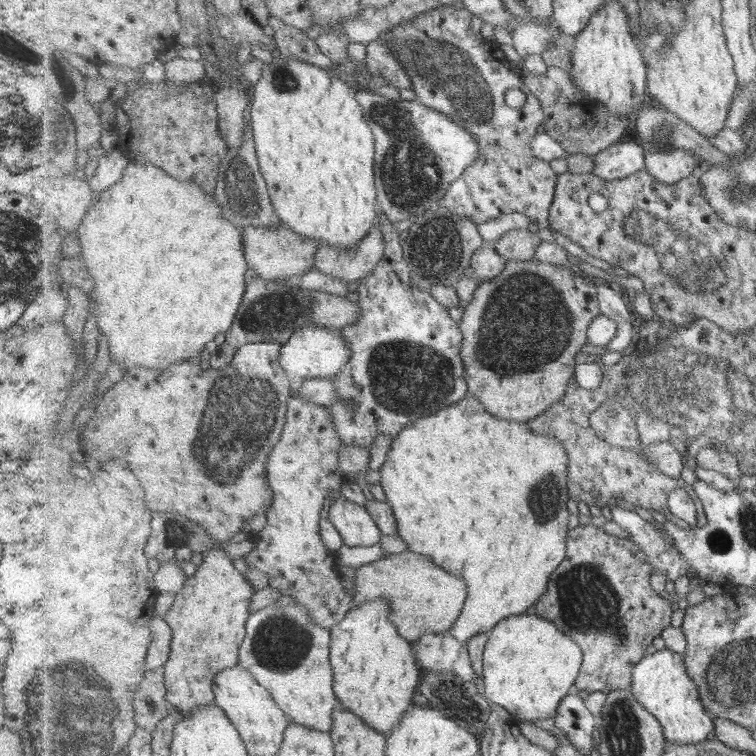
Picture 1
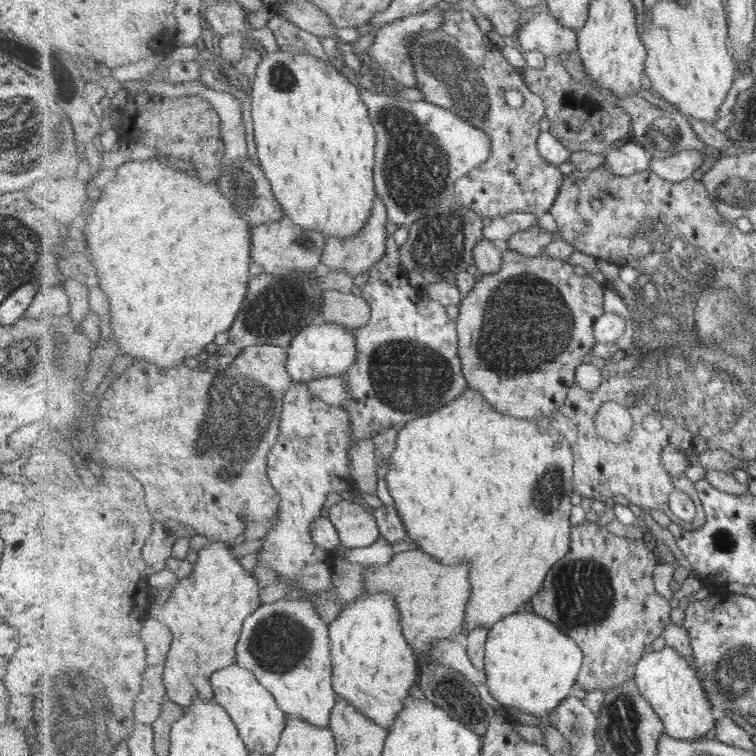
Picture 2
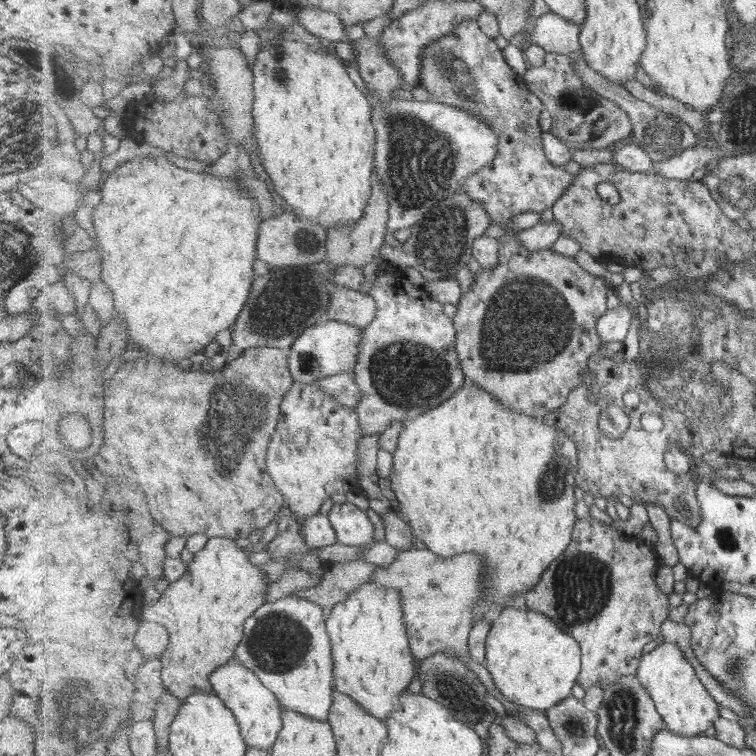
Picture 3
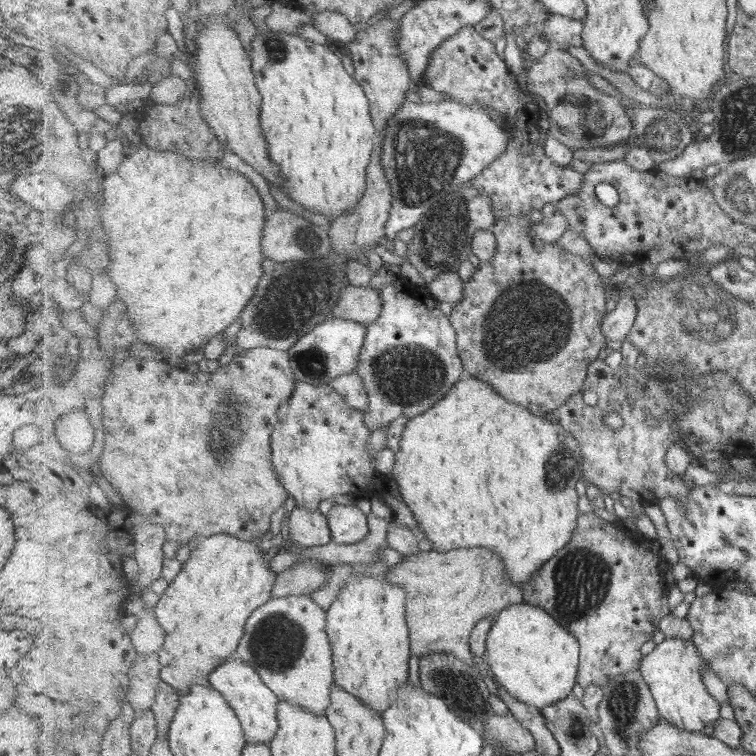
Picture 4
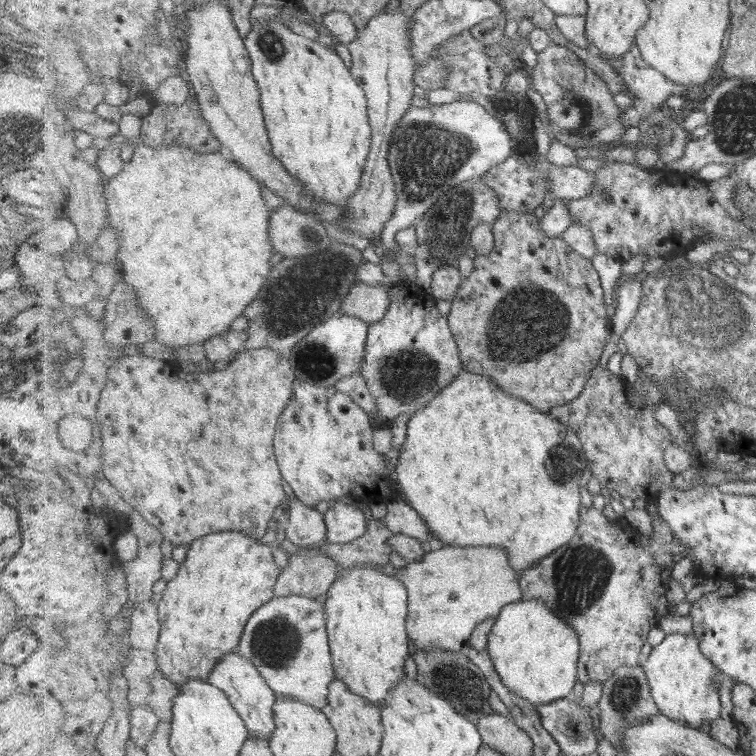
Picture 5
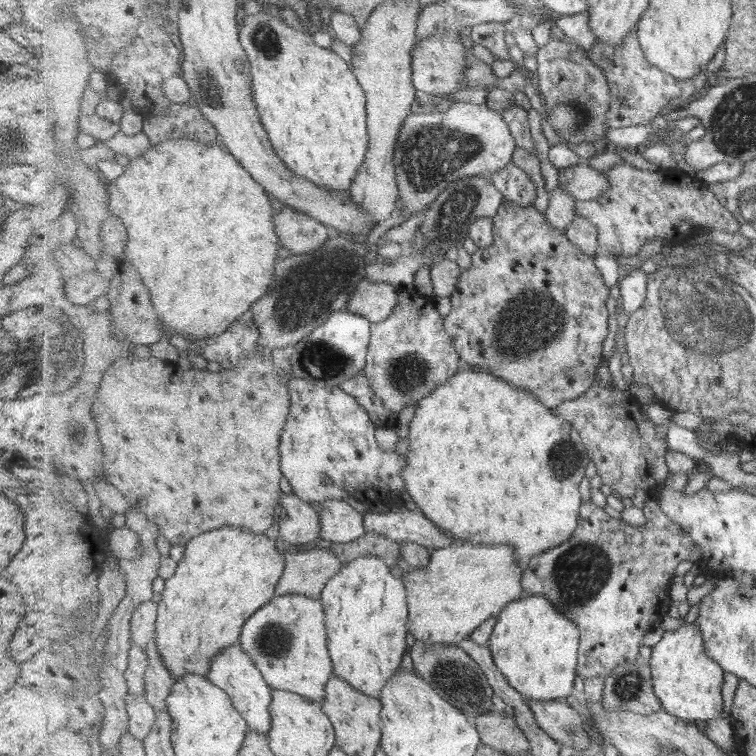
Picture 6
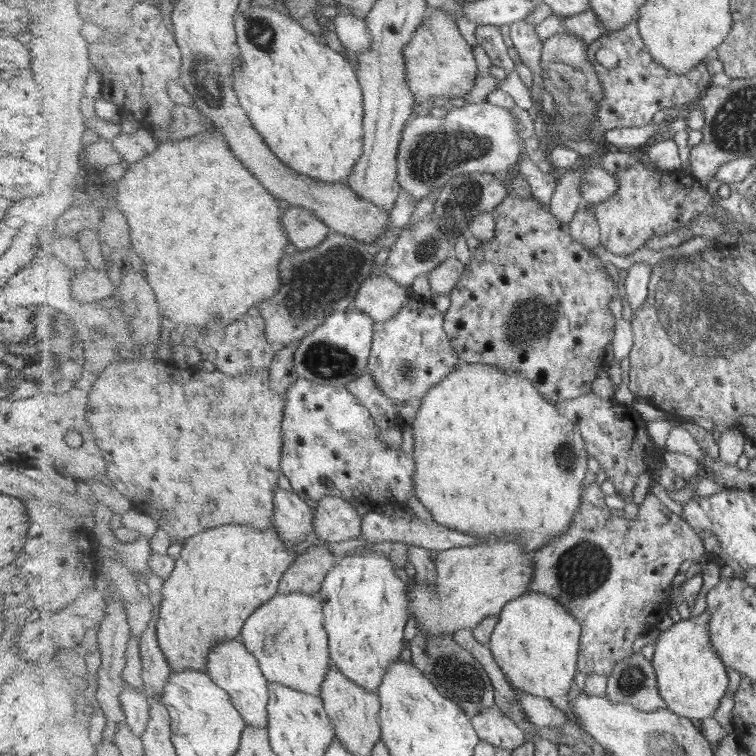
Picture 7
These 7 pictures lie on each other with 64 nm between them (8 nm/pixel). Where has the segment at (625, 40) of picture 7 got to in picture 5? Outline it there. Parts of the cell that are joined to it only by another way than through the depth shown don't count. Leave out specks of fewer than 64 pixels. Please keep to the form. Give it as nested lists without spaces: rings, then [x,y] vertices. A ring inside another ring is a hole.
[[[637,44],[634,45],[632,50],[624,58],[616,59],[615,61],[605,60],[622,78],[622,84],[626,85],[628,90],[632,91],[636,98],[639,98],[637,101],[633,101],[634,104],[629,109],[622,110],[622,114],[619,116],[621,117],[621,121],[628,127],[639,126],[641,121],[645,117],[649,117],[647,115],[653,111],[665,109],[665,102],[669,96],[688,96],[689,91],[687,87],[683,87],[683,84],[673,82],[673,80],[665,77],[659,70],[653,69],[647,64]]]

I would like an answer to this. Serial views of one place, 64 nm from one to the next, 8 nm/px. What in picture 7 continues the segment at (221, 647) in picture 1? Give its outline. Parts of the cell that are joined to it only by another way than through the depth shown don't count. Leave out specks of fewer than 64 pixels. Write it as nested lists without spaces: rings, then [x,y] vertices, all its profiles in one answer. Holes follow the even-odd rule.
[[[232,524],[209,528],[208,531],[190,537],[182,545],[175,571],[169,579],[164,580],[162,602],[155,619],[160,648],[175,672],[189,669],[208,672],[208,658],[212,649],[223,642],[237,639],[249,616],[278,594],[280,580],[284,579],[291,563],[299,557],[295,552],[295,544],[285,541],[276,526],[257,530]]]

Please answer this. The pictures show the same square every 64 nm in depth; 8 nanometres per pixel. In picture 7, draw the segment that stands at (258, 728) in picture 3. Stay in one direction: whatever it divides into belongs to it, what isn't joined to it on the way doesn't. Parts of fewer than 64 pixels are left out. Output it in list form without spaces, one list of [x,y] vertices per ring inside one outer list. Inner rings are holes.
[[[229,640],[212,649],[208,658],[208,674],[232,696],[233,704],[242,714],[248,726],[268,728],[268,704],[272,693],[268,677],[261,670],[260,661],[243,644],[243,640]]]

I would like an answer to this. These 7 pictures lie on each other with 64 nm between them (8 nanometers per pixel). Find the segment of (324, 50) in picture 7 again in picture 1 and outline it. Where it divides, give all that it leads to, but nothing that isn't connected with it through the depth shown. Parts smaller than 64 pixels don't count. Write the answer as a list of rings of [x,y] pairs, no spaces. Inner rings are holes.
[[[285,54],[273,58],[269,67],[264,67],[257,84],[252,87],[254,94],[253,103],[251,103],[251,120],[254,128],[255,148],[257,152],[260,172],[264,176],[268,186],[270,200],[278,218],[289,224],[293,232],[305,236],[305,238],[315,238],[321,245],[335,246],[341,250],[351,250],[363,242],[369,230],[373,228],[377,216],[381,209],[378,204],[378,192],[376,187],[376,173],[374,164],[376,163],[376,137],[373,134],[373,128],[365,117],[365,108],[359,102],[359,91],[353,90],[348,86],[346,79],[340,80],[338,75],[332,70],[321,69],[319,66],[294,60]]]

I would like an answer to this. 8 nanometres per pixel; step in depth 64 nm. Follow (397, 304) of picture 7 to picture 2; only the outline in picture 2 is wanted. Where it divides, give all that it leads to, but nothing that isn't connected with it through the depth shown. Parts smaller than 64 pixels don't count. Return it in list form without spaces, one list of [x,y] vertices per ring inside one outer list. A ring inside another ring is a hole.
[[[329,289],[324,291],[323,306],[317,316],[318,322],[343,324],[359,329],[371,319],[371,304],[362,295],[353,295]]]

